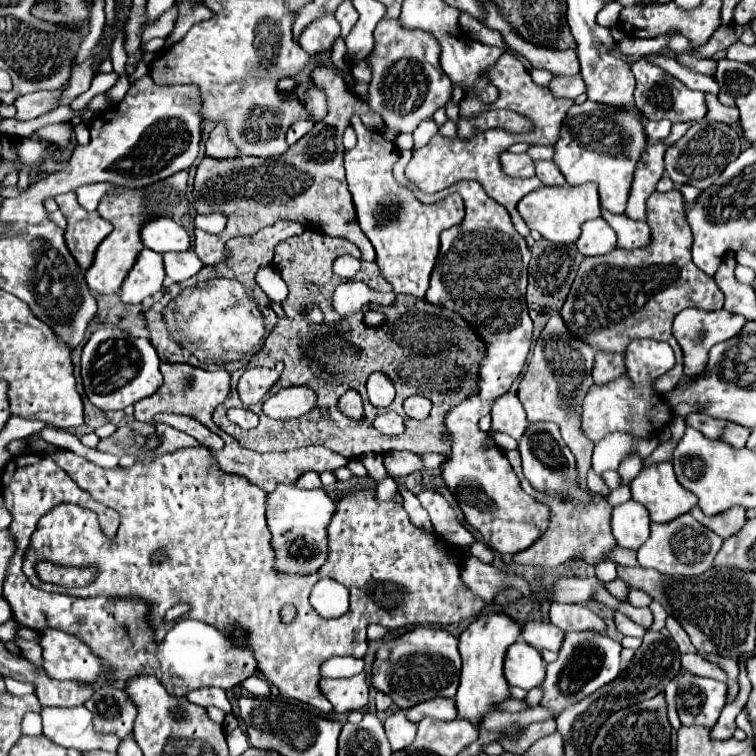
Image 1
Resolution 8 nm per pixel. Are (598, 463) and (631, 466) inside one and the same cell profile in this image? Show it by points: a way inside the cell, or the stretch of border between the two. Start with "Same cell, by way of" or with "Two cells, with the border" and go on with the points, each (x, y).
Two cells, with the border (618, 470), (620, 463), (623, 462), (623, 459), (630, 457), (631, 455), (638, 455), (643, 460)

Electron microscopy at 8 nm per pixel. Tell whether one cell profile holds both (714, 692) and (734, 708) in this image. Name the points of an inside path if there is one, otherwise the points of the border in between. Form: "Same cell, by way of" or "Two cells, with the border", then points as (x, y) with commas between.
Two cells, with the border (710, 730), (715, 726), (715, 723), (717, 723), (719, 717), (721, 716), (722, 710), (726, 707), (726, 704), (728, 703)

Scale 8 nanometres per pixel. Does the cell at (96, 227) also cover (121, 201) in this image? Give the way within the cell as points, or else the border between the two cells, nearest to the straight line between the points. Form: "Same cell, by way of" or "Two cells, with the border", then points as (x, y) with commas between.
Two cells, with the border (84, 270), (87, 270), (93, 264), (97, 247), (114, 229), (113, 225), (102, 215), (99, 215), (97, 210)

